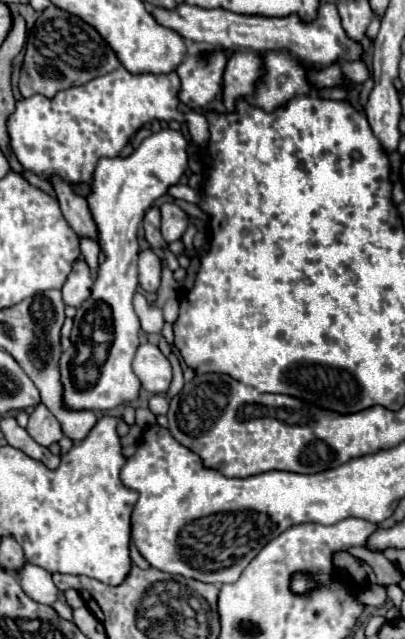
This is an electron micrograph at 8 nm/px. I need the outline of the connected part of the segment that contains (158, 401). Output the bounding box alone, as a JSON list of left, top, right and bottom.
[149,395,169,415]

